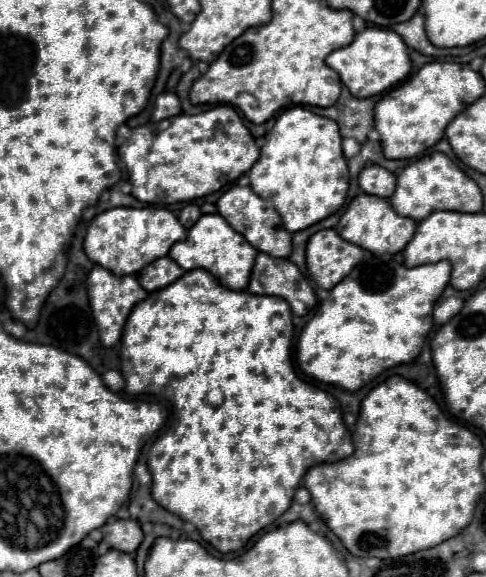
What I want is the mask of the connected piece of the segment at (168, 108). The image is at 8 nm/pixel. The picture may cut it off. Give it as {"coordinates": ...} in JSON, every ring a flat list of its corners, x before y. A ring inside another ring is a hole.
{"coordinates":[[162,92,156,102,154,102,154,112,152,112,152,120,164,120,168,116,176,116,180,114,180,100,174,92]]}

